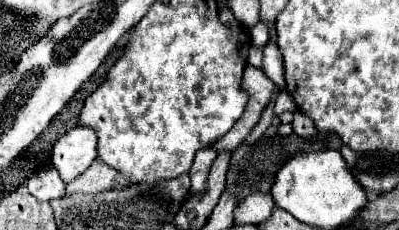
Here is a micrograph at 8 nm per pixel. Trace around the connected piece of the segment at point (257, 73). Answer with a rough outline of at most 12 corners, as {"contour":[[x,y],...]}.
{"contour":[[247,65],[241,89],[249,91],[241,119],[212,148],[235,151],[269,103],[273,81]]}

